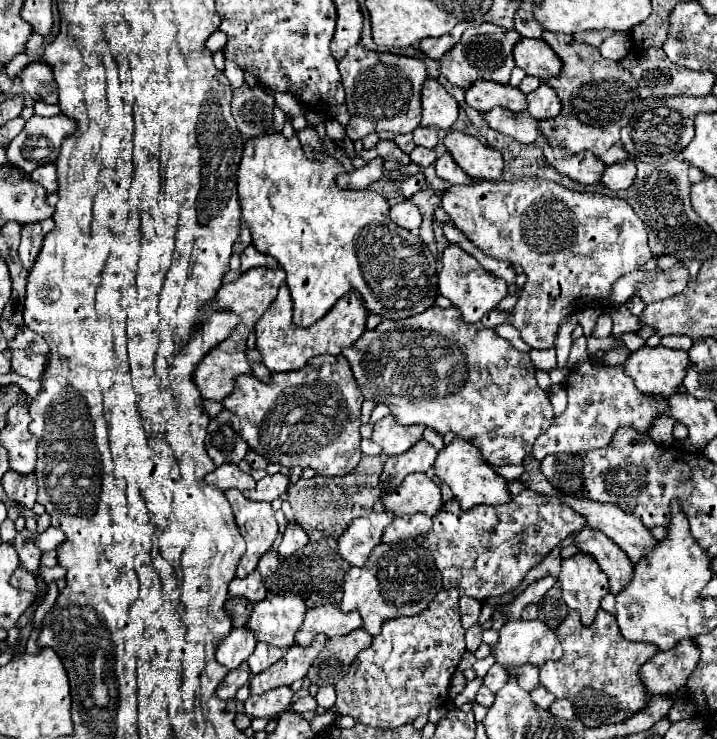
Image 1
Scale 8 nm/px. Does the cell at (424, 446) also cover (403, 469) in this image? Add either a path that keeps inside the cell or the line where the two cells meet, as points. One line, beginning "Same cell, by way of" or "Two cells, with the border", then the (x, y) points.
Same cell, by way of (417, 460)

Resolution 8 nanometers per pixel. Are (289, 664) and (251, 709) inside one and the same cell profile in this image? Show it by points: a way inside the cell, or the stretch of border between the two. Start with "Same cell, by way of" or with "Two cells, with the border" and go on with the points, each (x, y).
Two cells, with the border (251, 694), (267, 694), (268, 691), (276, 690), (278, 687), (290, 686)

